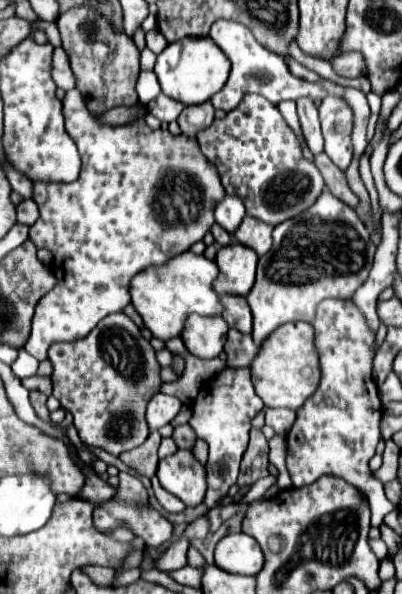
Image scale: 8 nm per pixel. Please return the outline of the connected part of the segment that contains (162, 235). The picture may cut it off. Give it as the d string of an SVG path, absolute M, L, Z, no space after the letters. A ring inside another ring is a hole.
M76 88L68 90L62 102L66 130L82 156L82 172L78 180L68 184L34 182L32 200L40 208L40 218L30 226L30 240L36 248L48 248L52 252L52 272L58 278L54 290L38 302L32 334L24 346L38 360L46 360L50 344L80 340L88 336L104 316L124 310L124 306L130 304L130 280L148 266L162 266L200 242L214 224L216 204L226 196L216 168L204 160L194 138L172 136L168 130L150 130L144 120L132 122L130 126L102 124L88 114L82 94ZM160 202L188 202L188 212L176 210L176 214L166 214Z

